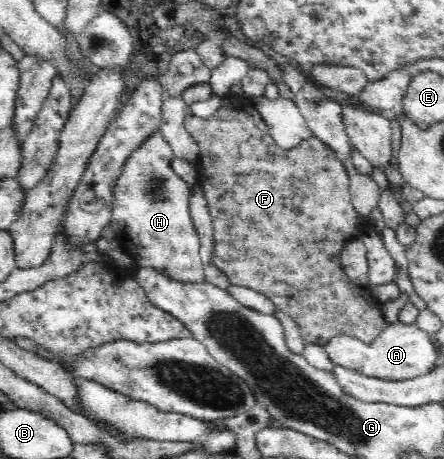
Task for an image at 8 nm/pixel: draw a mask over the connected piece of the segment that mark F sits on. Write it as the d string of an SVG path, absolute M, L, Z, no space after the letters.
M228 92L221 99L219 109L207 119L198 118L189 113L185 116L184 126L190 136L199 147L199 160L196 168L199 172L199 184L202 186L214 227L214 250L211 262L215 264L229 278L232 285L248 287L267 296L279 310L283 310L300 327L300 333L304 344L325 345L329 339L338 336L350 336L363 341L365 344L372 343L389 325L384 318L382 304L370 290L370 285L356 285L353 283L341 263L340 253L349 240L359 240L362 235L373 231L369 228L369 218L360 217L354 208L351 192L349 191L350 181L344 162L339 159L335 152L318 137L311 136L304 139L293 149L283 149L277 145L274 137L271 136L269 128L259 110L255 107L254 99L247 96L237 96Z

